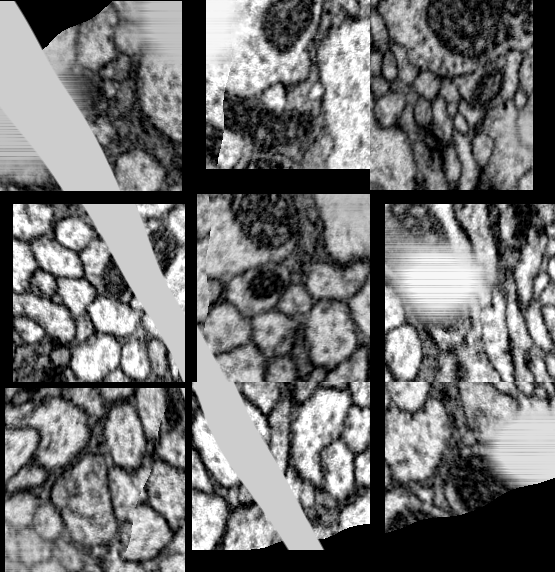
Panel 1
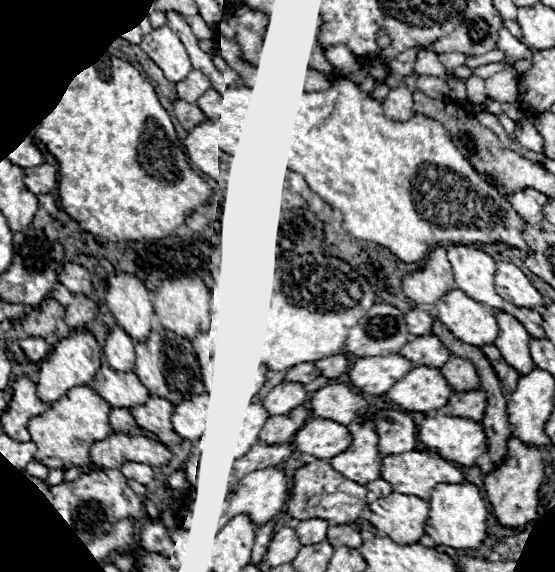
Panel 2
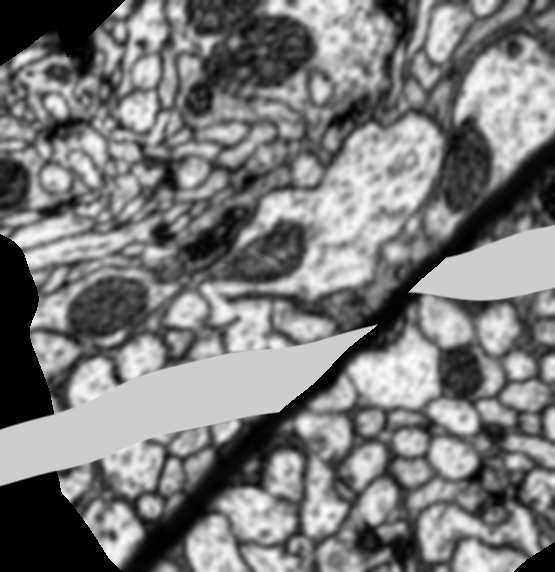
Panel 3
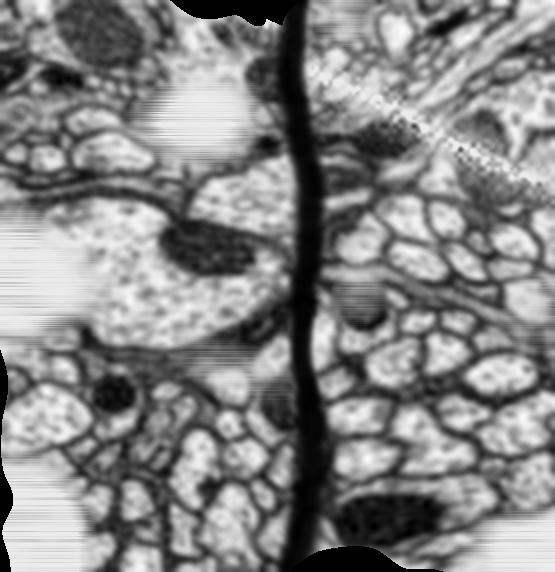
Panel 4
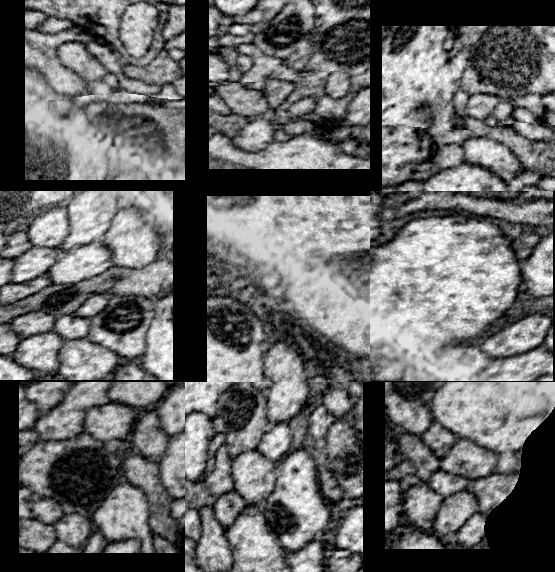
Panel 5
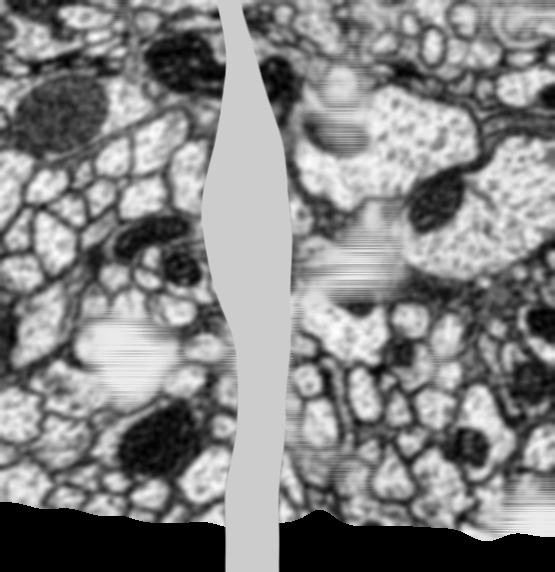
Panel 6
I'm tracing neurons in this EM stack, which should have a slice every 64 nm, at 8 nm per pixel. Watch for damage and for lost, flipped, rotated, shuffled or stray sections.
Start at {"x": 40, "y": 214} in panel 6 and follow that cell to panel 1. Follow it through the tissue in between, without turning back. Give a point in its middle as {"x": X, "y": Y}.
{"x": 318, "y": 423}

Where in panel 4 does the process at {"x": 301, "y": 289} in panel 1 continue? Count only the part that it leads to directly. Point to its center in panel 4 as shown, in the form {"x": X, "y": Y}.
{"x": 398, "y": 298}

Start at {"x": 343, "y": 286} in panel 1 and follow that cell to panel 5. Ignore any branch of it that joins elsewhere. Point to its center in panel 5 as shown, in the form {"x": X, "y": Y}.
{"x": 133, "y": 245}

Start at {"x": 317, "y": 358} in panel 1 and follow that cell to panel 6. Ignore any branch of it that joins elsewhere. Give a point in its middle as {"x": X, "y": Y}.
{"x": 150, "y": 195}

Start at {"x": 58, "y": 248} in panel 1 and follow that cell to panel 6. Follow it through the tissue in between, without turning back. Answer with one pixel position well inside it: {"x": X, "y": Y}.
{"x": 435, "y": 409}

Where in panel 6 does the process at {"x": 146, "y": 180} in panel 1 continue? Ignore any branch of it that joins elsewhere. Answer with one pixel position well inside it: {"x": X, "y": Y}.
{"x": 446, "y": 337}

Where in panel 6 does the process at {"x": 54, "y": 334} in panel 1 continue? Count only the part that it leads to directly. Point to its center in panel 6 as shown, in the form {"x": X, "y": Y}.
{"x": 390, "y": 482}

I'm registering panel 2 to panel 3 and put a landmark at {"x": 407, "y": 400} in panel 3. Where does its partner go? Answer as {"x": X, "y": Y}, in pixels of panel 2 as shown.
{"x": 281, "y": 362}

